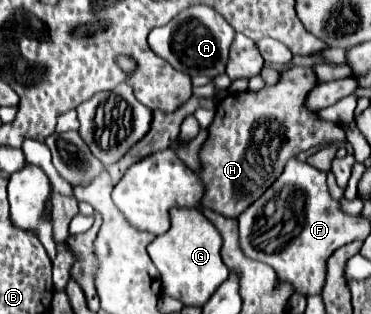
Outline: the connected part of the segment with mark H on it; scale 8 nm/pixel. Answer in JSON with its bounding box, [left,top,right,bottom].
[201,66,347,218]

